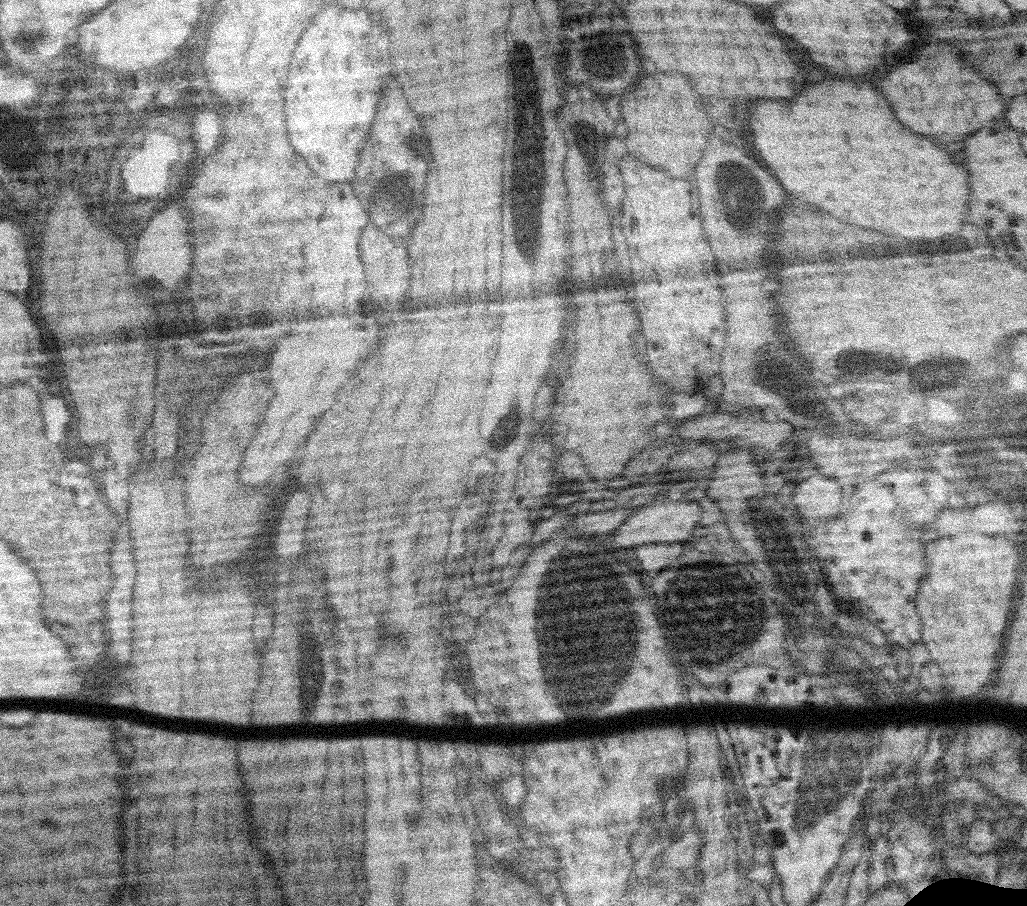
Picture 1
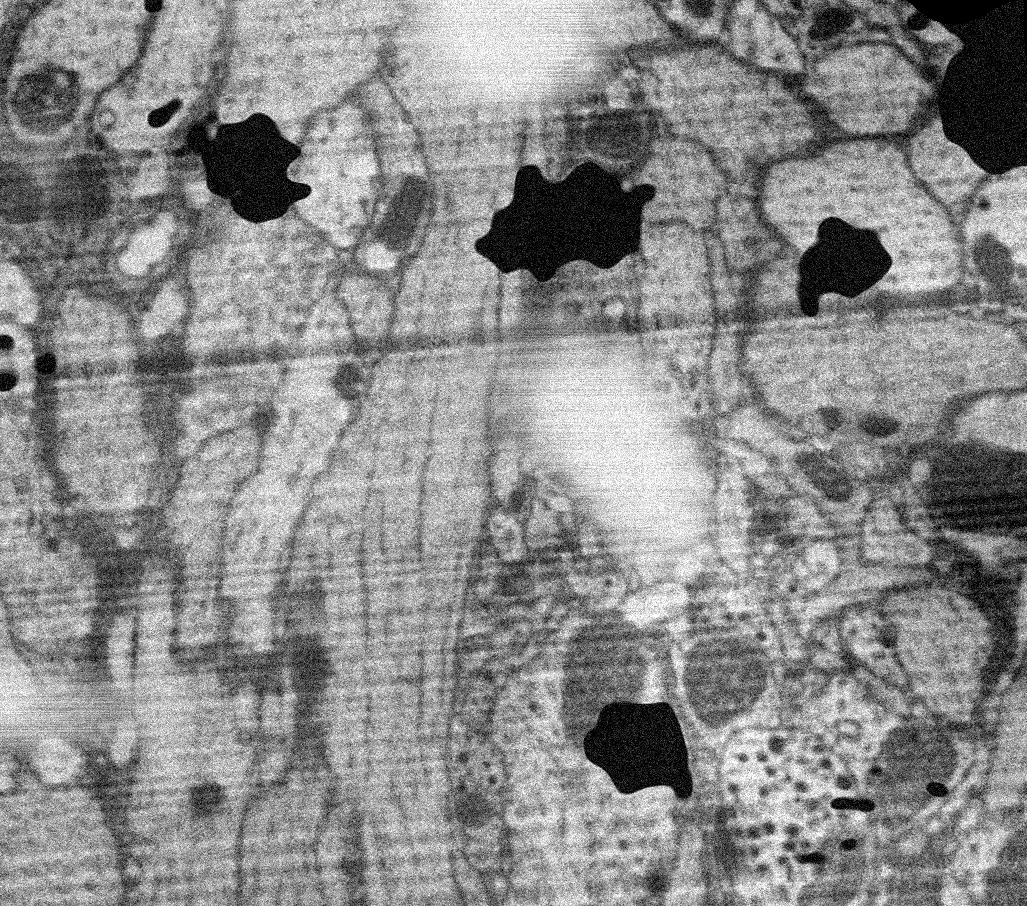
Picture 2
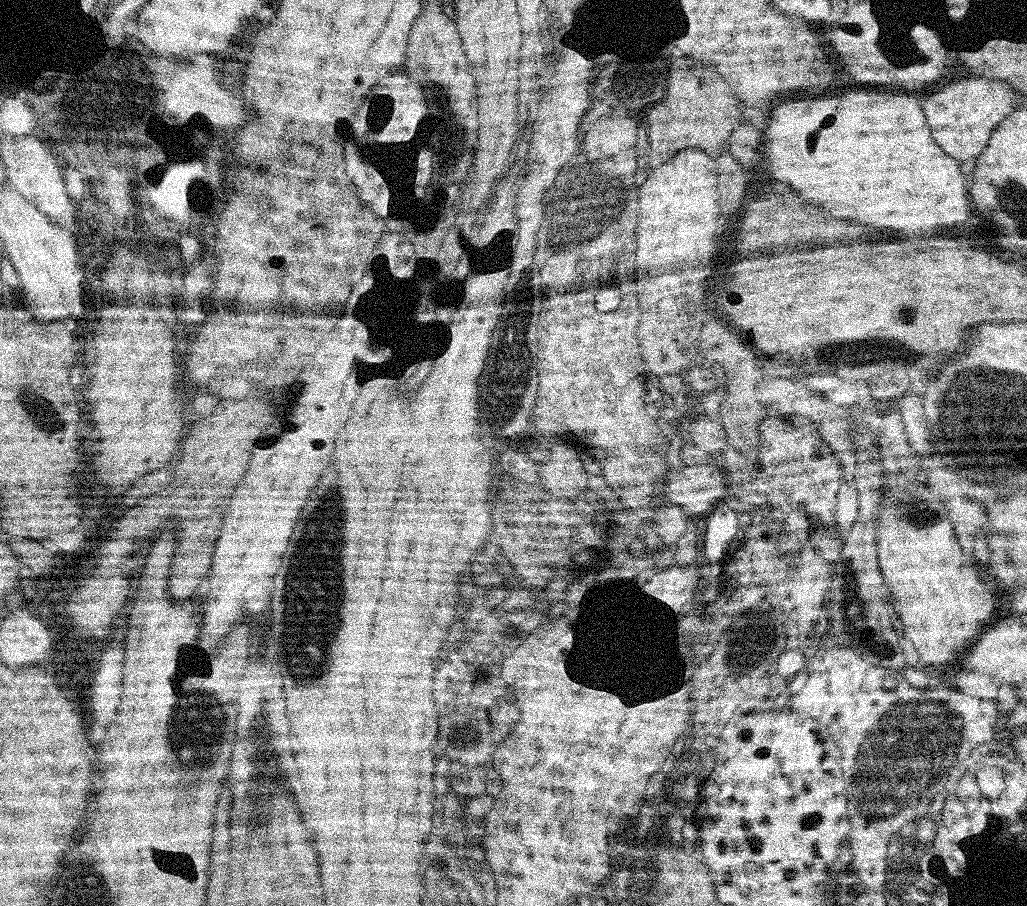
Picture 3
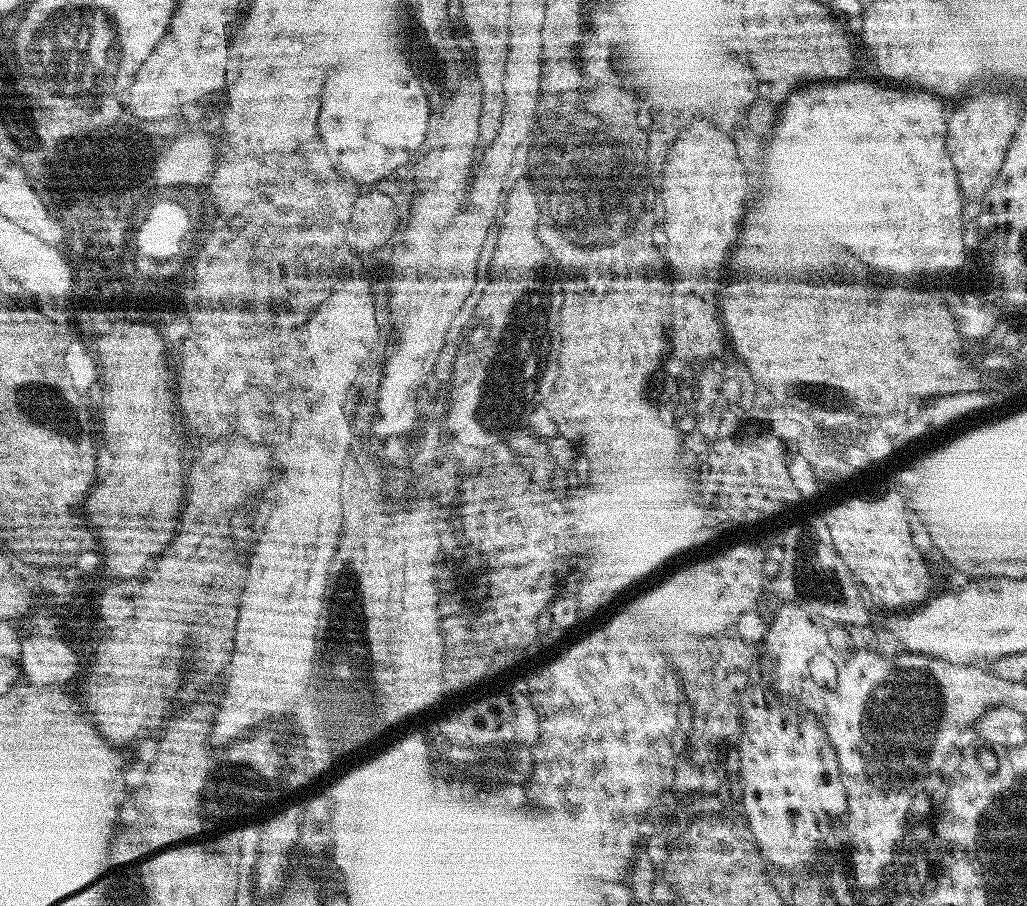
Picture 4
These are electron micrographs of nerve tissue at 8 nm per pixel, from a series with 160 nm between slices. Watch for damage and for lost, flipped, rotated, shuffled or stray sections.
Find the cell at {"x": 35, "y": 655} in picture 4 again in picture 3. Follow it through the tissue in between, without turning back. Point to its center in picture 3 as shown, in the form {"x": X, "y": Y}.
{"x": 22, "y": 640}

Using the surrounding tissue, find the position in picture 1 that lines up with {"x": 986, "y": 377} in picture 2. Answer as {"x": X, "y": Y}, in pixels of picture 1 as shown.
{"x": 998, "y": 321}

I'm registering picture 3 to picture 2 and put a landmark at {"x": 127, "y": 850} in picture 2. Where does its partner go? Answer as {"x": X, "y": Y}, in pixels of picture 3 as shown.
{"x": 106, "y": 753}

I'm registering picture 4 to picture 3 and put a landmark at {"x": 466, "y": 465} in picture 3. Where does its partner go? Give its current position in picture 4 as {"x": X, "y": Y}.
{"x": 464, "y": 459}

